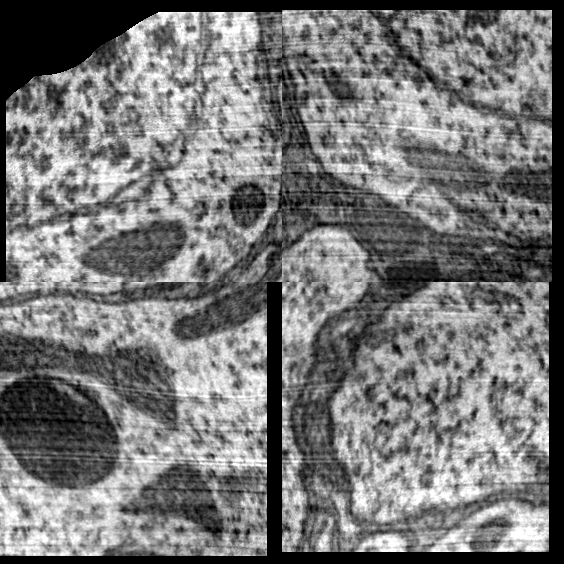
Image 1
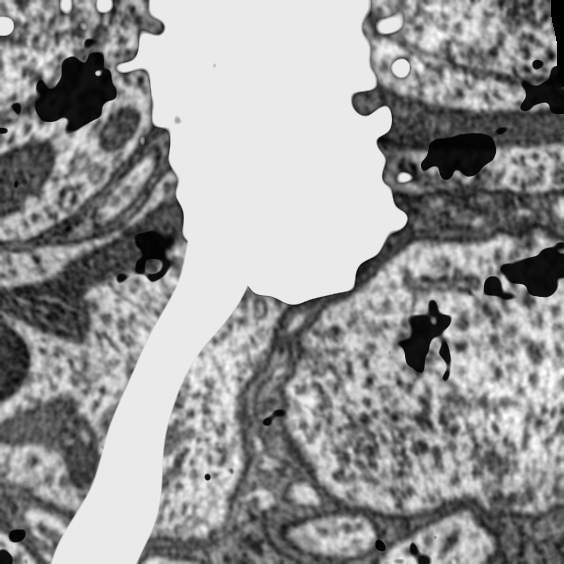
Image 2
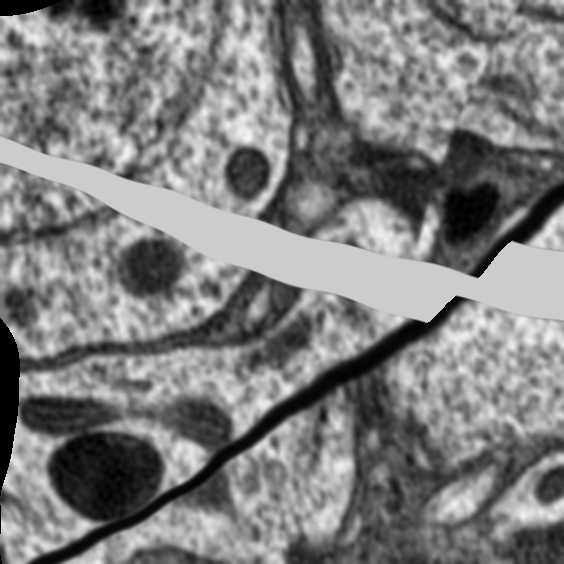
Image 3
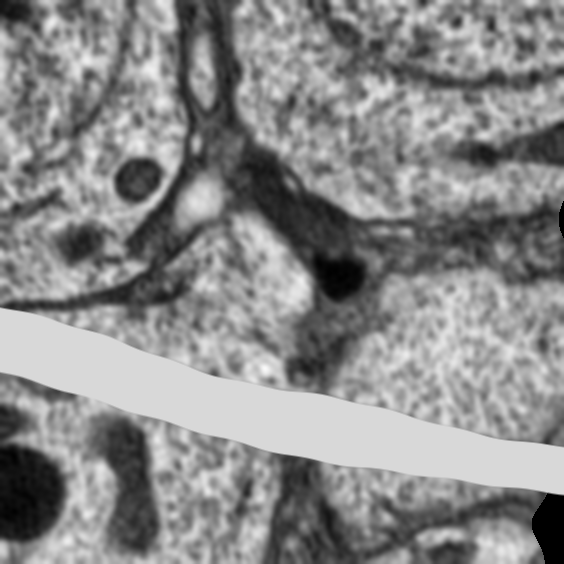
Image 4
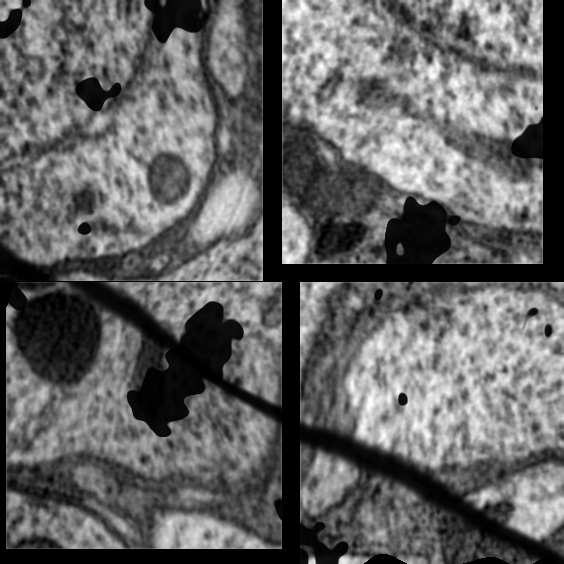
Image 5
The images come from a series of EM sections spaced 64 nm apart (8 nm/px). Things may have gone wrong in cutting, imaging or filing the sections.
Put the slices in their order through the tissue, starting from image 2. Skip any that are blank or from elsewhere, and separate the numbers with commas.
2, 1, 3, 4, 5

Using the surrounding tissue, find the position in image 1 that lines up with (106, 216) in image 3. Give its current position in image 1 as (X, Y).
(88, 214)

